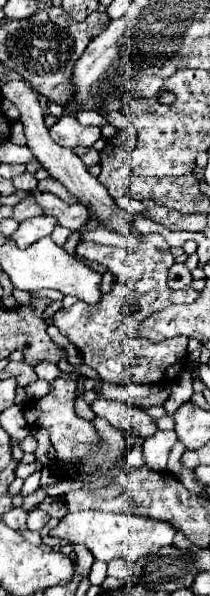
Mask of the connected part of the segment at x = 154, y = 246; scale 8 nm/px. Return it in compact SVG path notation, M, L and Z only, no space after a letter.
M159 233L145 237L135 247L123 249L123 253L121 249L111 245L85 241L77 245L77 255L107 267L115 277L115 285L111 293L101 295L101 301L95 305L75 303L69 309L59 309L53 315L53 323L81 351L83 361L93 367L103 381L121 385L169 383L185 365L187 337L173 337L169 341L151 343L137 333L139 323L147 319L153 311L177 305L175 293L167 287L167 271L173 261L165 261L163 257L159 257L163 251L169 251L169 245Z

